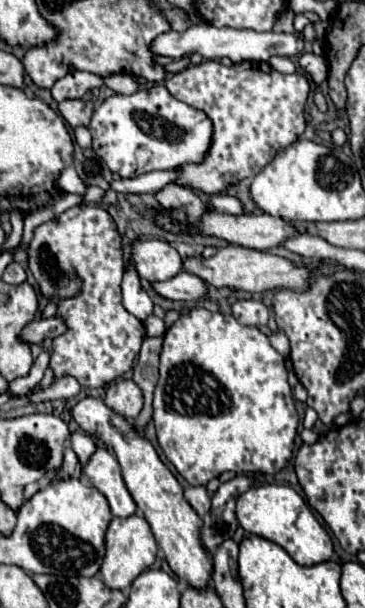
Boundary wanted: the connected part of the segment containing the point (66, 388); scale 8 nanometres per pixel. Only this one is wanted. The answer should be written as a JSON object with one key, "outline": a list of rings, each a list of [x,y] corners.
{"outline":[[[65,375],[65,377],[57,377],[49,387],[43,387],[43,389],[37,389],[37,391],[31,391],[29,393],[29,401],[31,403],[41,403],[41,401],[55,401],[55,399],[69,399],[69,397],[75,397],[79,393],[79,383]]]}

